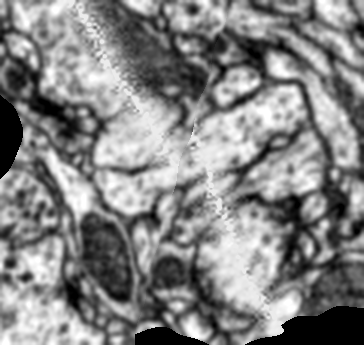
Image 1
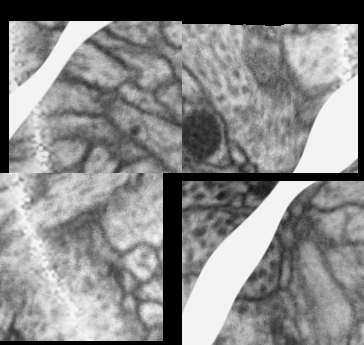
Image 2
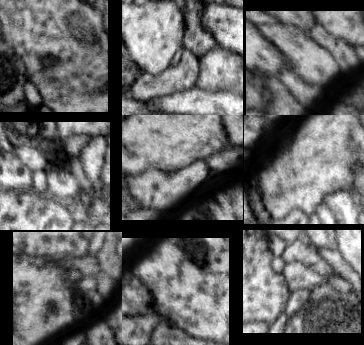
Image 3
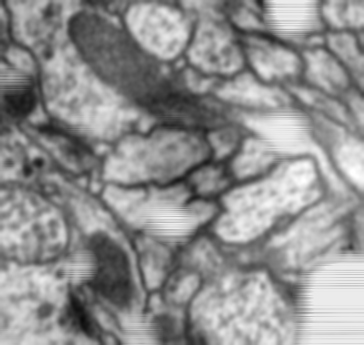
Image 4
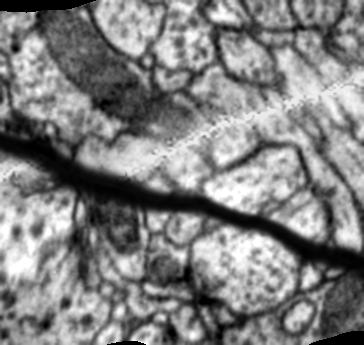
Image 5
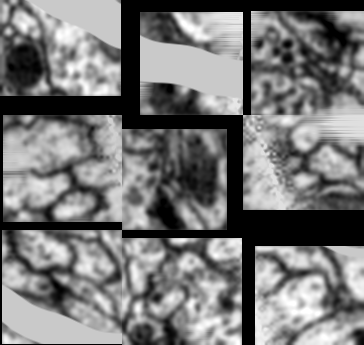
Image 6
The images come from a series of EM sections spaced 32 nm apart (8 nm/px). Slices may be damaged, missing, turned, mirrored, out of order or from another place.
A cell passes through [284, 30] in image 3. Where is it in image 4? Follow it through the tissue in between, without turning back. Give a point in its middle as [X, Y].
[323, 70]

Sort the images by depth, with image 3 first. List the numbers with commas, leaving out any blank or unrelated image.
3, 2, 6, 4, 5, 1

